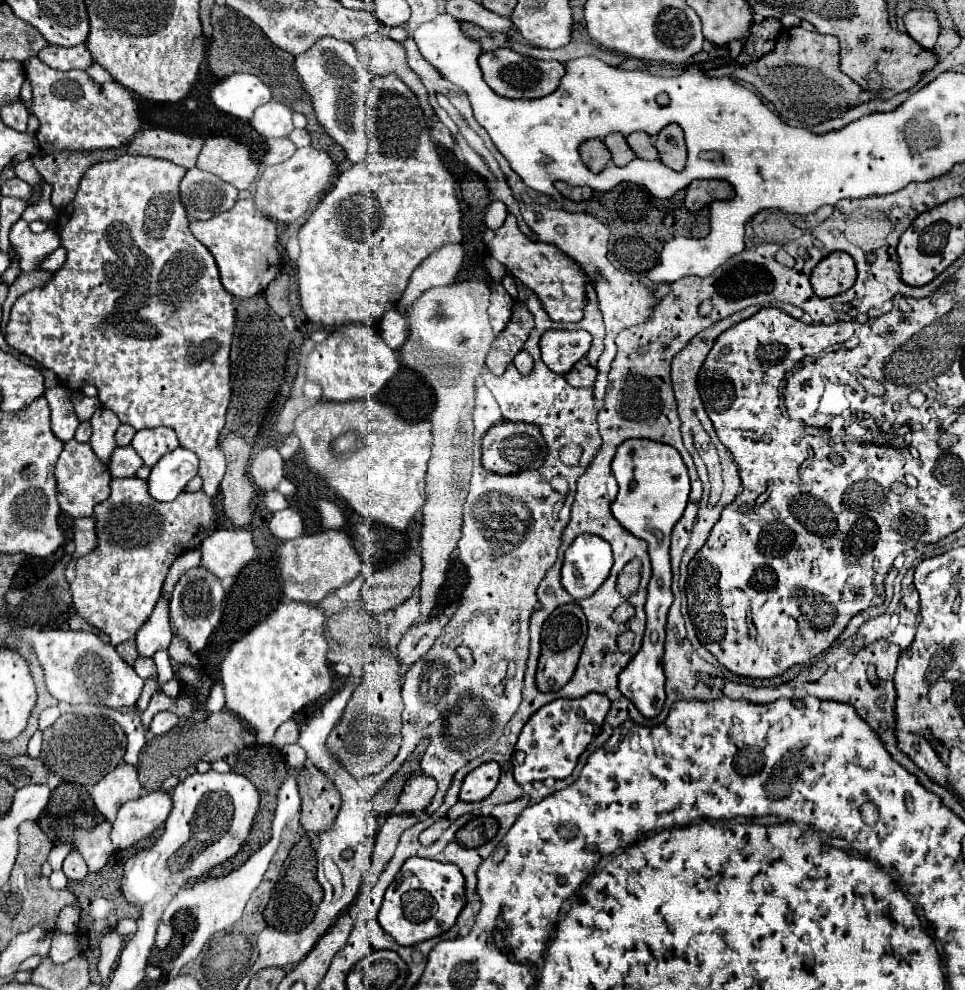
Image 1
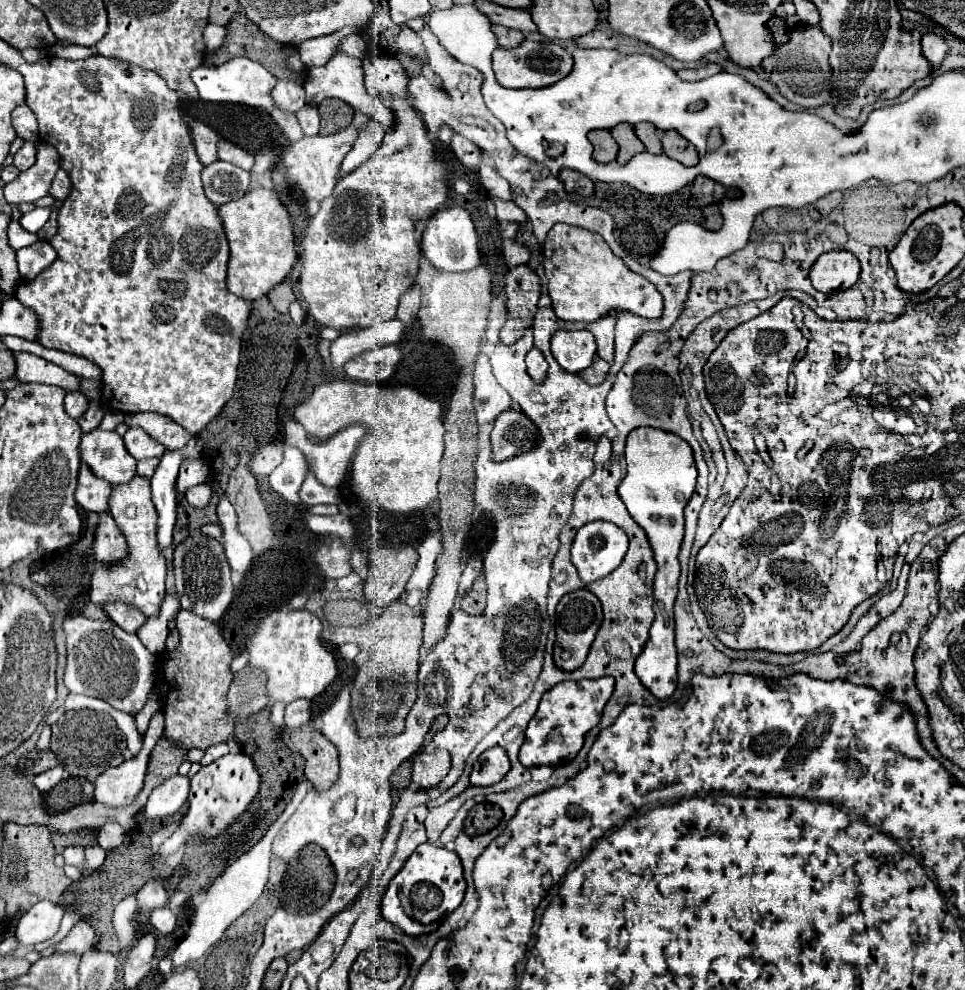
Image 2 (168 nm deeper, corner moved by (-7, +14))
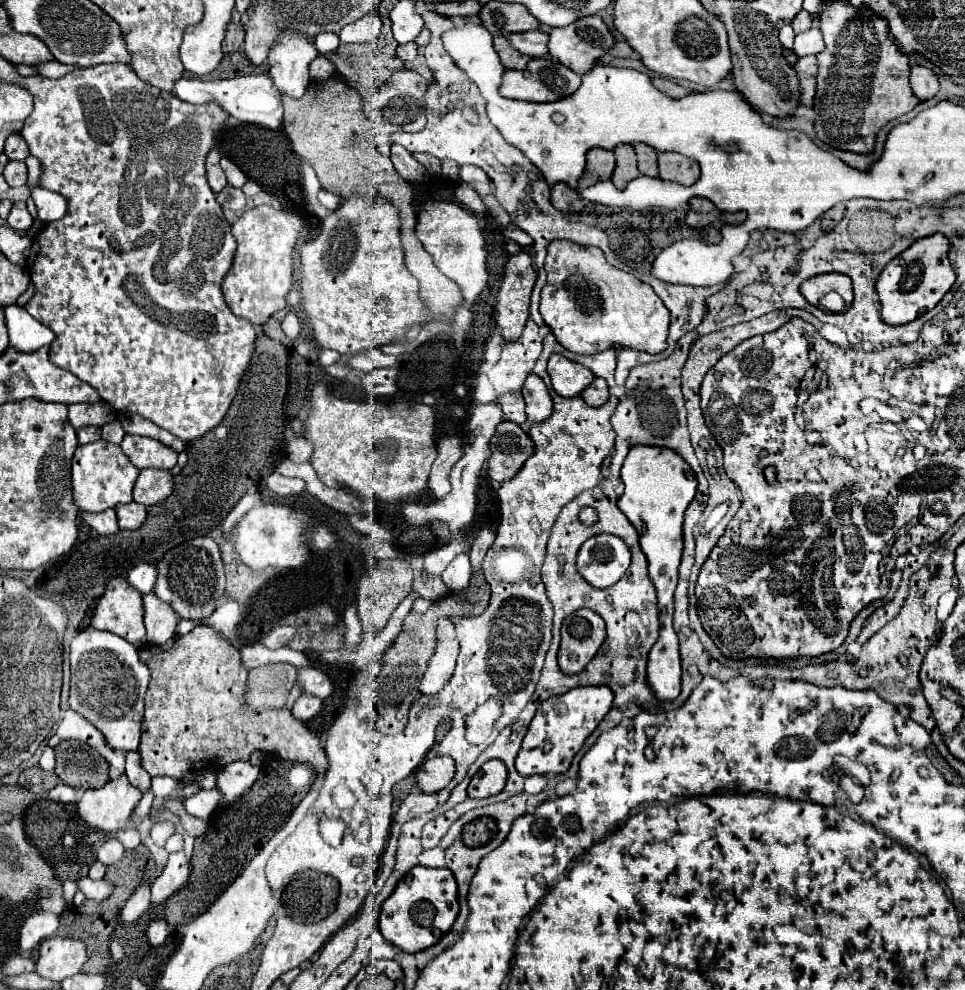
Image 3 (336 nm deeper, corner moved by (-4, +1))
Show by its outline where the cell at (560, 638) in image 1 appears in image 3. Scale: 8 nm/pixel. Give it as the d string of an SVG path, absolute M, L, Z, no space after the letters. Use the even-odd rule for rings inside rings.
M577 610L561 628L559 666L565 674L581 672L605 642L605 622L591 610Z

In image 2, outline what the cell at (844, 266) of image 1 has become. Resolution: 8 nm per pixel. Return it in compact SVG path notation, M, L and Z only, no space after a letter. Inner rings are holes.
M828 251L820 255L810 269L812 285L824 293L852 287L858 281L858 275L860 261L848 251Z

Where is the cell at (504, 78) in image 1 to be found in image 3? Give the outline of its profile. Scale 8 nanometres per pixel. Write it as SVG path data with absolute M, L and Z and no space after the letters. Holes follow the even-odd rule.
M533 58L527 70L507 70L499 92L515 100L555 102L571 96L579 86L581 76L567 66L547 58Z

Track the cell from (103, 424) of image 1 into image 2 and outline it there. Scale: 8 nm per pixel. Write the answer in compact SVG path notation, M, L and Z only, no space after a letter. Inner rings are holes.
M92 431L92 435L82 435L80 457L94 475L112 485L126 483L136 475L136 459L126 451L122 437L114 431Z

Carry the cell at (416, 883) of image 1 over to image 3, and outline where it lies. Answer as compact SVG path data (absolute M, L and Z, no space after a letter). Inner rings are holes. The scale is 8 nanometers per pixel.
M413 866L397 884L395 892L385 900L379 918L383 936L403 952L419 952L443 938L451 930L459 914L457 884L449 868Z

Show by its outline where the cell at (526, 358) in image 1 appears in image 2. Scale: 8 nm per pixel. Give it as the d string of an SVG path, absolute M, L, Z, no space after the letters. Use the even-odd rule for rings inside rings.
M532 347L526 355L526 365L528 365L528 375L534 379L534 381L542 381L544 375L546 375L546 369L548 369L548 363L544 361L544 355L540 349Z

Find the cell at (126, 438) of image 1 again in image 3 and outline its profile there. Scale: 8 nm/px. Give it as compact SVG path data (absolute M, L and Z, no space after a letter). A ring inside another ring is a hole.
M117 420L105 424L101 430L103 430L103 440L113 442L113 444L121 444L121 440L125 436L125 430L123 430L123 426Z

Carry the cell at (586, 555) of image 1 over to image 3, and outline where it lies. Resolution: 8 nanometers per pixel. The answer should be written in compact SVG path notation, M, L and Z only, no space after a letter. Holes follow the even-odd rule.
M611 534L589 538L577 556L577 568L595 588L609 588L623 578L631 564L631 552L623 540Z

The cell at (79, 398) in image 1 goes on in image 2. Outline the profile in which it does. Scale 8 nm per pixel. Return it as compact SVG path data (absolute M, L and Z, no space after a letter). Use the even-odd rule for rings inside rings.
M12 351L15 359L16 371L15 378L24 383L50 383L50 385L58 385L62 387L66 393L70 391L80 391L80 385L78 381L82 381L80 377L64 371L62 367L38 357L38 355L32 355L32 353L26 353L26 351L15 352Z

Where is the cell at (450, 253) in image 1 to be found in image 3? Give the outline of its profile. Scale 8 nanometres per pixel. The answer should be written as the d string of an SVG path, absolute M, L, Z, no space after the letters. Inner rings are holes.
M425 202L417 216L417 238L423 248L433 256L435 266L451 278L463 294L463 302L471 304L487 286L487 246L481 222L465 208L453 202Z

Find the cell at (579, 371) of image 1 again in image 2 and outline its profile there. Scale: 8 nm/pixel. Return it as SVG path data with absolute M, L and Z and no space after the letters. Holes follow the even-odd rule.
M596 357L596 359L594 359L594 365L590 365L590 369L584 369L584 371L580 373L580 377L582 377L588 385L598 385L598 383L602 383L602 381L606 379L608 369L610 369L610 365L608 365L604 359Z

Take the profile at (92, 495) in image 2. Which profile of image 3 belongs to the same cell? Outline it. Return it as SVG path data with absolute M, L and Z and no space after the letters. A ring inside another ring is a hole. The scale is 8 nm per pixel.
M105 510L105 512L99 512L99 514L83 514L81 518L91 528L95 528L101 536L111 536L111 534L115 534L119 530L115 510Z

